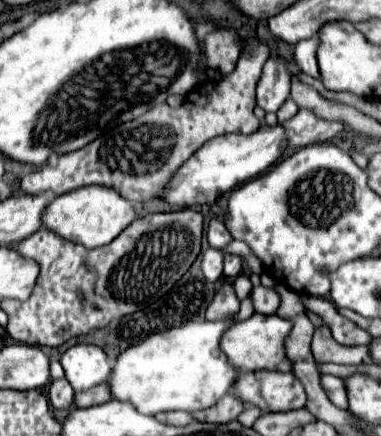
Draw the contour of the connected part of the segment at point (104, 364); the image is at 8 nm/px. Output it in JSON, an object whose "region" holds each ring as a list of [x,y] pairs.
{"region":[[[73,345],[61,355],[61,365],[65,369],[67,381],[75,387],[75,391],[91,389],[99,383],[105,383],[111,373],[111,365],[107,355],[97,345]]]}

